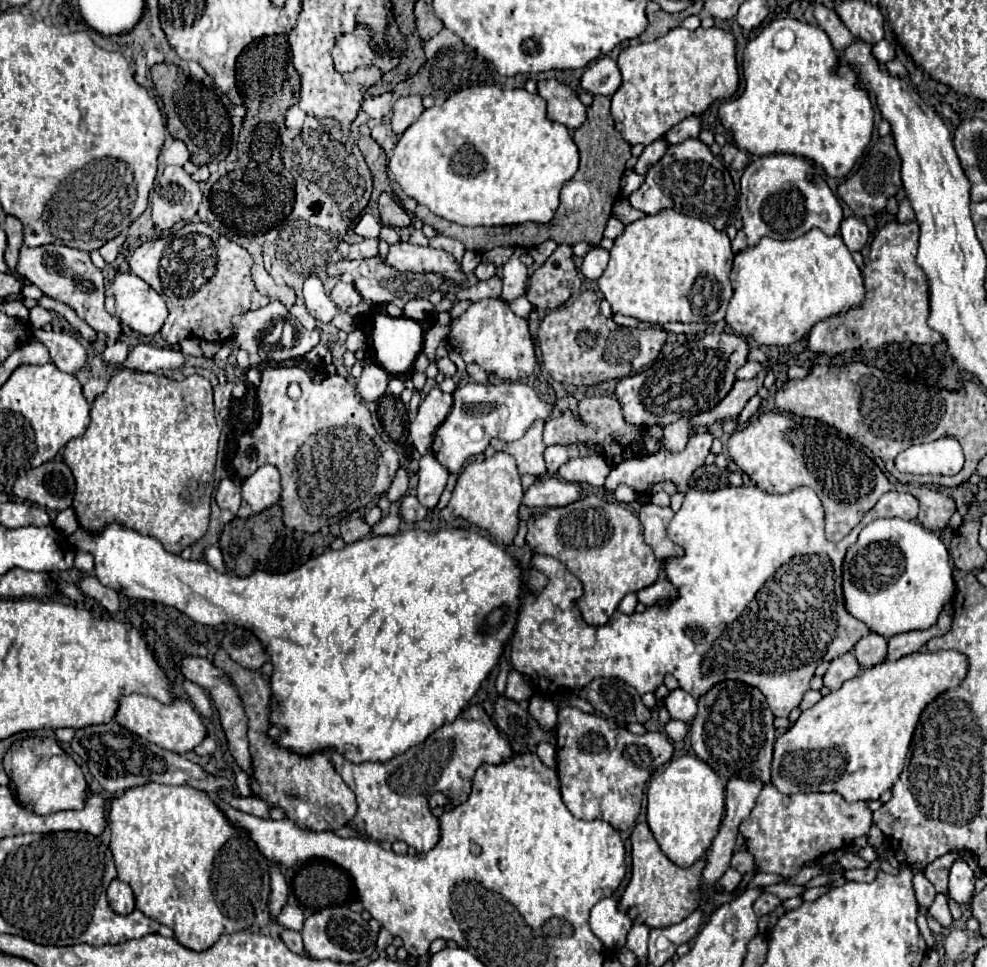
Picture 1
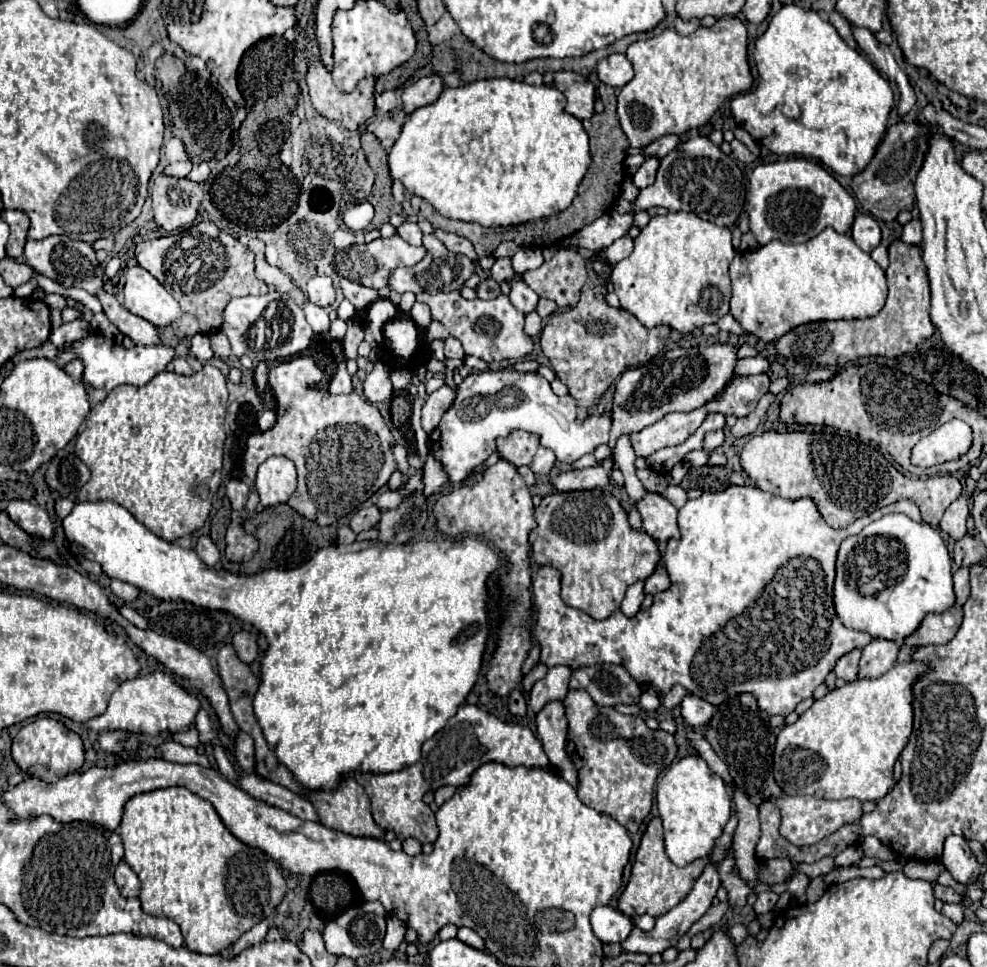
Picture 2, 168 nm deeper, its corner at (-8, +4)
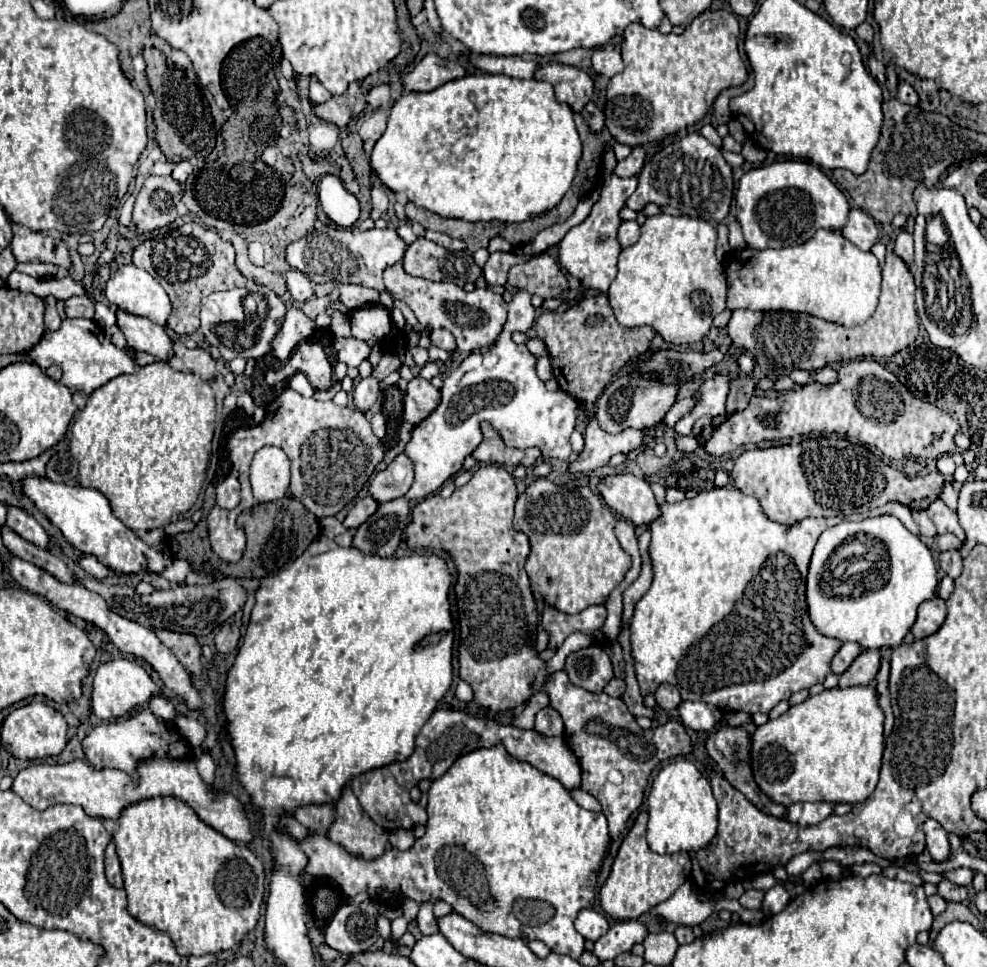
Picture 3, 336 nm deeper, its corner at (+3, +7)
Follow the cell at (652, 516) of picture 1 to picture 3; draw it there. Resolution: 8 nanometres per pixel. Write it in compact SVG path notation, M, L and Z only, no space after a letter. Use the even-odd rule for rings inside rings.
M612 475L598 485L604 501L618 511L624 519L630 519L636 527L650 525L660 517L660 505L648 485L648 481L636 475Z

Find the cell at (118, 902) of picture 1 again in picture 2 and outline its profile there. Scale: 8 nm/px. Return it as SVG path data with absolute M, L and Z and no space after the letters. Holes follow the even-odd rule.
M123 860L115 868L115 882L121 890L121 896L125 896L125 898L137 898L139 896L141 882L139 882L137 874Z

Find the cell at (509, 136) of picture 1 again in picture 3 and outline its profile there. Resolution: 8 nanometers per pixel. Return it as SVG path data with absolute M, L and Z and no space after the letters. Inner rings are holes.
M466 75L462 79L454 79L444 83L442 87L428 91L428 93L406 93L402 95L390 113L388 127L384 135L376 141L374 151L372 151L372 169L380 177L380 181L396 191L404 191L410 201L414 201L418 207L428 209L432 213L438 213L440 217L450 217L450 219L464 219L464 221L502 221L502 223L522 223L526 219L532 219L536 215L542 215L556 207L564 193L570 189L570 183L576 175L576 165L582 157L582 141L576 131L574 119L572 119L572 109L568 105L562 105L554 97L554 89L546 81L536 81L536 79L512 79L506 75Z

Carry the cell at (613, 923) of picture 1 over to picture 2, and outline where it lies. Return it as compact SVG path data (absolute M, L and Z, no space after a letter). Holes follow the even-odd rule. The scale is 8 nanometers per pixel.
M597 906L591 912L591 928L601 942L623 942L633 930L633 922L611 906Z

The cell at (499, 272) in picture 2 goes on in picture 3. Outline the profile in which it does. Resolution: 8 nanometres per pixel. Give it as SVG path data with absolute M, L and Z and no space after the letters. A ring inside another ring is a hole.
M492 253L490 259L486 261L484 265L484 277L486 277L486 283L490 285L504 285L506 283L506 275L510 271L512 265L516 263L523 263L532 258L532 256L519 257L514 253Z

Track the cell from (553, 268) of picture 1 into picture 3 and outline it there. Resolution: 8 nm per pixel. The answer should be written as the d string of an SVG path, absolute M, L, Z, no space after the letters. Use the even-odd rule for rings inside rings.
M540 253L526 263L514 265L508 273L508 283L544 299L558 299L568 291L568 277L548 253Z

